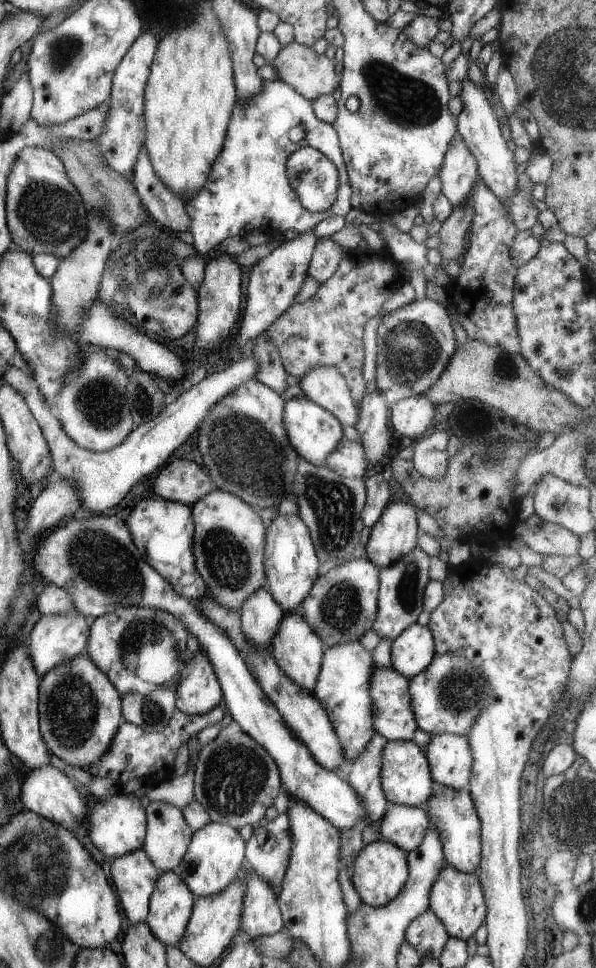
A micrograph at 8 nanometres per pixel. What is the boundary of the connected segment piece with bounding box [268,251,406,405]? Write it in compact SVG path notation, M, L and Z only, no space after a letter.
M345 252L334 274L326 282L320 284L317 292L311 298L308 298L303 304L292 303L292 306L282 316L276 318L272 326L268 328L268 336L274 342L274 346L278 348L286 372L296 378L302 378L316 366L334 366L346 379L354 402L360 405L366 392L366 386L370 386L362 378L364 326L370 318L378 316L384 303L406 282L400 268L401 265L386 252Z

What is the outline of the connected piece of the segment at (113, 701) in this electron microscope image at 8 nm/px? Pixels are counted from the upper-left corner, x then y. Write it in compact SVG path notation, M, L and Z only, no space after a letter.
M86 650L78 654L76 658L70 658L67 662L54 666L44 676L40 676L40 683L40 723L42 738L48 746L48 750L51 750L52 754L58 756L68 766L82 769L92 766L102 754L106 754L114 734L118 732L119 726L124 722L122 695L106 674L90 660Z

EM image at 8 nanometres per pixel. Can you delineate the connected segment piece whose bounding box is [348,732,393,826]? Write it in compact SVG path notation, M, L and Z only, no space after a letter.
M378 732L374 733L368 742L366 750L354 760L348 778L348 784L358 792L366 808L364 824L372 825L378 822L393 806L384 794L381 785L380 768L382 768L382 750L386 748L386 740Z

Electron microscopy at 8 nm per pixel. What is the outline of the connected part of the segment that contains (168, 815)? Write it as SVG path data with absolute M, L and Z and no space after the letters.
M151 801L145 808L147 816L146 834L142 844L144 852L162 873L174 870L184 858L191 842L193 830L188 826L182 809L164 801Z

